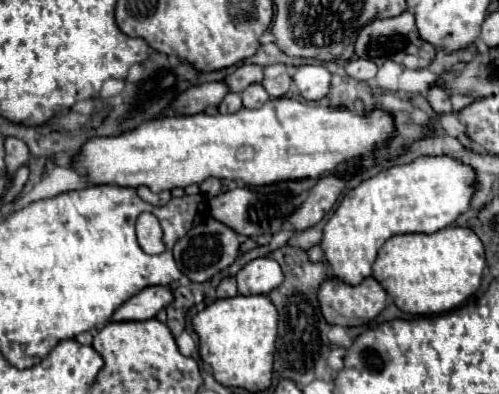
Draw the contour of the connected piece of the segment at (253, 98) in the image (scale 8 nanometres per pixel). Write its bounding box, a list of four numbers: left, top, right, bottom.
[241,83,269,109]

